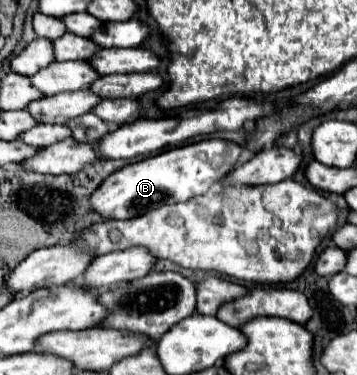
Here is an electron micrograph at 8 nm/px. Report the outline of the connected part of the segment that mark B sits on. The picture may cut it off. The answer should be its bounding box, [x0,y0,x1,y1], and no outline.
[90,139,242,219]

